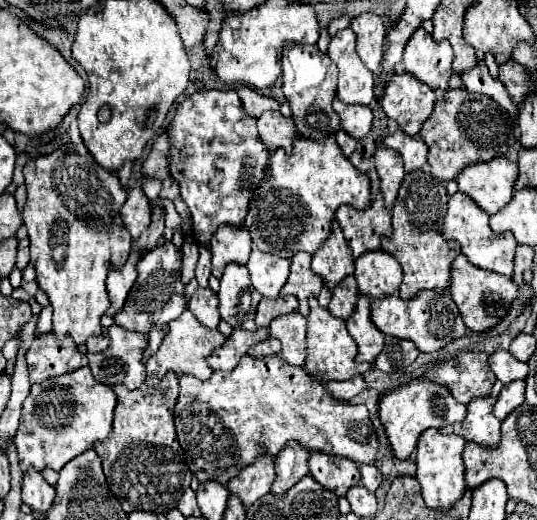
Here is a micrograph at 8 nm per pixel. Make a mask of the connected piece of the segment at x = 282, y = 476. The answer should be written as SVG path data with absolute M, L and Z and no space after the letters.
M287 442L275 456L275 482L271 486L271 494L285 494L303 476L307 476L307 458L309 454L305 454L297 442Z

